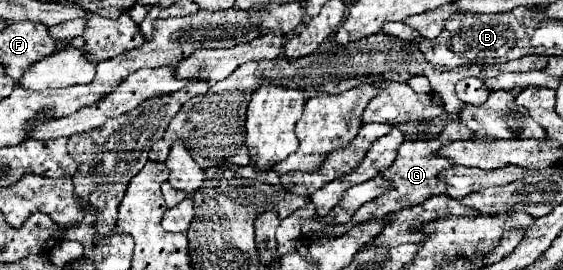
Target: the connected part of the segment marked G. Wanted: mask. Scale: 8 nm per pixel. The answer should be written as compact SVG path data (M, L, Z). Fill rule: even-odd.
M453 121L451 125L447 125L437 139L417 139L417 141L405 141L399 151L397 151L397 159L393 161L391 167L387 167L385 171L381 171L381 177L391 183L391 189L383 195L379 195L377 199L365 203L363 207L359 207L359 211L355 211L355 215L351 217L351 223L347 223L347 227L327 227L325 223L317 221L315 217L307 223L303 223L301 227L301 237L303 239L309 239L313 233L323 233L323 235L343 235L343 231L349 231L351 227L355 227L355 223L365 223L367 219L381 219L381 217L387 217L387 215L393 215L401 209L407 209L407 207L415 207L415 205L421 205L425 199L433 195L440 195L446 193L446 183L439 183L437 181L437 175L441 173L441 169L449 167L451 163L437 157L437 151L449 143L449 141L455 141L455 139L471 139L473 137L473 131L469 131L467 127L463 127L459 121Z

